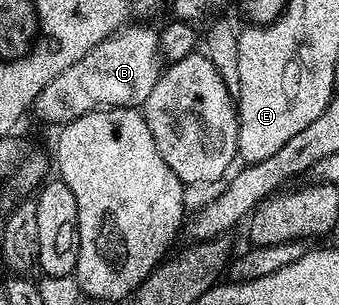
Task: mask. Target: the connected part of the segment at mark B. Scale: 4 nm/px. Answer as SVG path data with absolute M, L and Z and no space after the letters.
M127 24L122 29L117 30L115 34L110 34L100 44L96 44L96 48L92 48L84 56L80 56L80 60L76 60L76 64L72 64L72 68L64 68L64 72L60 72L60 76L56 76L56 80L51 80L44 88L44 92L40 92L40 96L36 96L34 105L32 107L32 114L35 114L42 122L58 122L57 124L65 124L76 120L85 114L91 114L93 110L120 110L123 108L138 108L143 104L141 102L149 103L154 93L154 86L158 82L158 76L164 69L164 59L161 50L158 48L158 36L152 29L149 30L146 26L134 26L138 24Z

